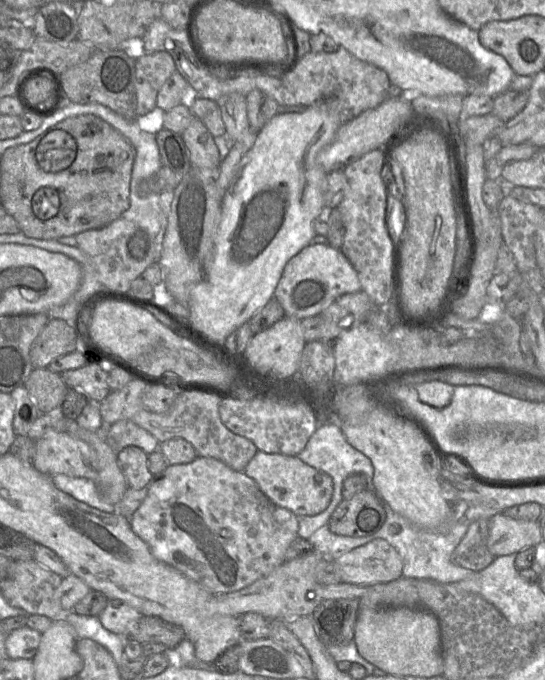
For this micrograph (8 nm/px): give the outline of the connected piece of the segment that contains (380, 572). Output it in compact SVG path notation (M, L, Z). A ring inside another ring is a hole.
M376 539L332 561L341 583L372 586L402 577L403 560L386 540Z

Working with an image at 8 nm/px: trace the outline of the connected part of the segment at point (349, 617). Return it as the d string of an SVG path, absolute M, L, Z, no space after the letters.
M330 599L321 602L311 617L324 645L345 645L351 642L358 612L359 599Z

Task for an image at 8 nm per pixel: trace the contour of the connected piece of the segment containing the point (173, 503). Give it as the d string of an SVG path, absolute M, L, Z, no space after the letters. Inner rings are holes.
M198 456L191 463L169 465L162 473L155 475L148 485L148 493L145 500L130 517L130 524L135 534L148 544L157 560L174 567L212 594L227 594L241 590L255 581L268 576L286 561L285 553L293 540L298 537L299 517L289 510L275 505L260 490L256 482L243 471L235 471L215 458Z

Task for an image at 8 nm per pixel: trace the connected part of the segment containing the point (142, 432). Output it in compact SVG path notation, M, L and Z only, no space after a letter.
M119 420L107 426L105 440L117 454L128 446L136 446L150 455L160 446L154 435L131 420Z

